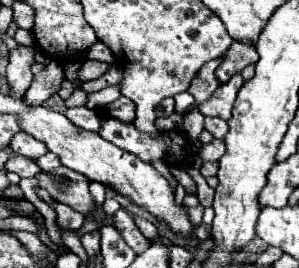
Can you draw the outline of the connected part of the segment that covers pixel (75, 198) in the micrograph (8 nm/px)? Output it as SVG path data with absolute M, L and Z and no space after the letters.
M67 170L67 176L55 176L53 172L39 172L35 178L39 180L39 186L45 188L57 202L67 204L85 216L85 224L79 228L79 236L89 230L97 230L91 218L93 198L89 194L89 182L87 178L83 178L83 174L75 174L73 170Z

